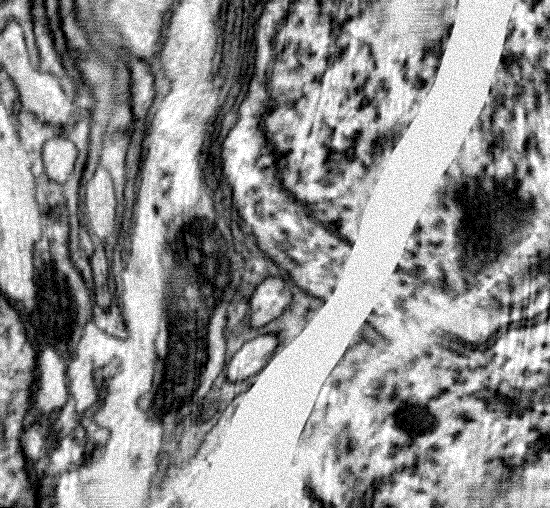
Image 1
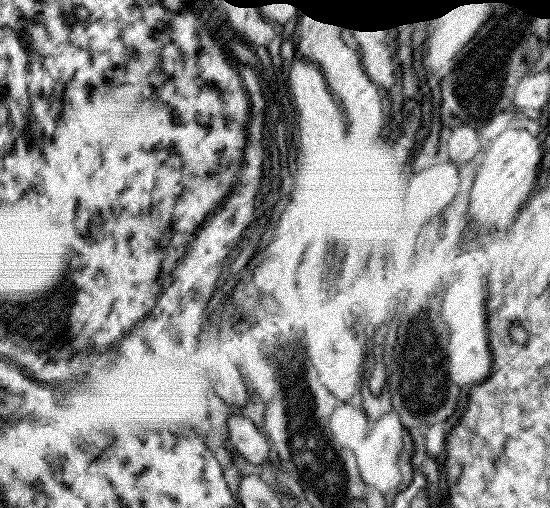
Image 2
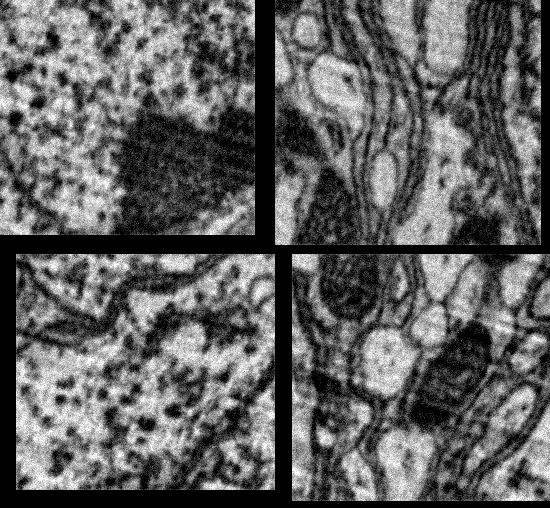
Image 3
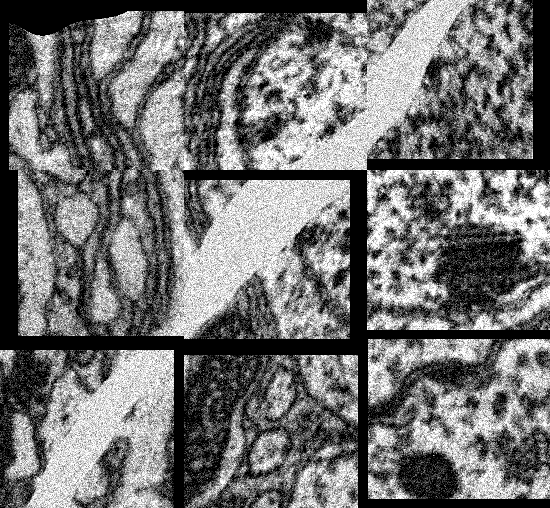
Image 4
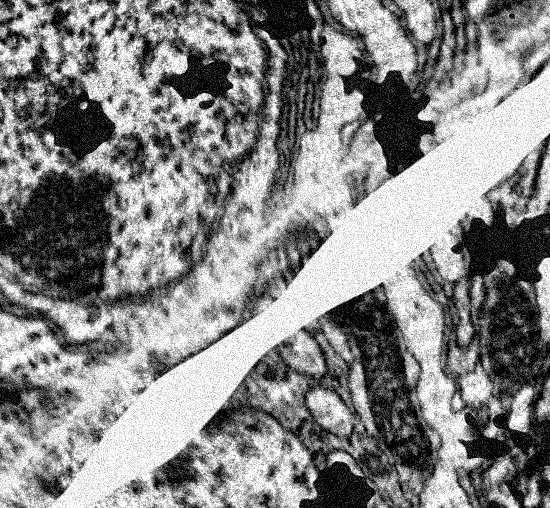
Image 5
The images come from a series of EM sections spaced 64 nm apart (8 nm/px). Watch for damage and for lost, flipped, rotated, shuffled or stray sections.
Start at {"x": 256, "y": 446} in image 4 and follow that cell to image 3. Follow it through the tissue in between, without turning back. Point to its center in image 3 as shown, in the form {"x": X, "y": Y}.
{"x": 530, "y": 352}

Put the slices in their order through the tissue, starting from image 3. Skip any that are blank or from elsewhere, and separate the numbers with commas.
3, 2, 5, 1, 4

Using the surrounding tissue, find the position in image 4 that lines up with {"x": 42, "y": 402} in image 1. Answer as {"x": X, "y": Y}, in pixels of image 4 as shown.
{"x": 13, "y": 468}

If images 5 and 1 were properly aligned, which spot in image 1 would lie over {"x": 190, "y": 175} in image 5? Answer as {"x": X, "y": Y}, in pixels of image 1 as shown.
{"x": 327, "y": 171}

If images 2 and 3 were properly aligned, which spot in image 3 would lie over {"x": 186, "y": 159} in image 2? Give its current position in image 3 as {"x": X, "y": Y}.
{"x": 17, "y": 48}

